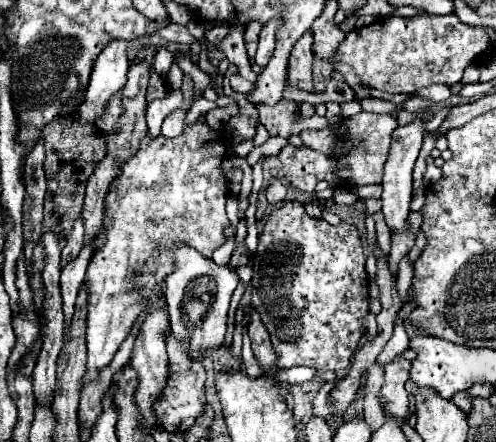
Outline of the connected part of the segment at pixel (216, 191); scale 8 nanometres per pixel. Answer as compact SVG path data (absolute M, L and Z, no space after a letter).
M196 121L194 125L184 125L184 131L174 139L164 135L152 137L146 133L140 139L138 151L120 165L120 175L114 179L106 197L104 219L108 223L108 241L94 253L86 273L86 287L90 291L86 329L88 361L82 383L98 379L100 369L114 359L122 341L130 335L132 325L138 319L130 303L134 303L134 299L142 299L142 295L154 295L154 287L164 283L164 277L172 271L174 263L170 259L170 243L184 241L210 259L212 251L226 241L224 231L230 227L230 221L224 207L228 199L228 181L222 171L222 159L228 155L228 149L230 145L222 131L210 127L206 121Z

